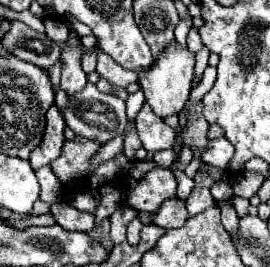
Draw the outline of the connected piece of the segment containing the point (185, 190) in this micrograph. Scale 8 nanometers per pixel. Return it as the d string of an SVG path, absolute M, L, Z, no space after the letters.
M175 160L175 164L171 166L171 170L175 172L175 176L177 176L177 198L179 200L187 200L187 196L193 192L193 188L195 188L195 182L193 182L193 178L187 178L183 172L179 172L179 170L175 170L175 166L177 166L177 160Z

